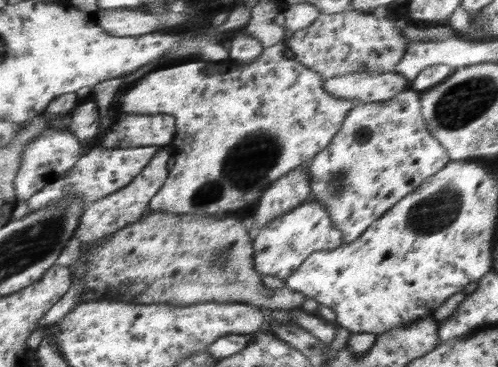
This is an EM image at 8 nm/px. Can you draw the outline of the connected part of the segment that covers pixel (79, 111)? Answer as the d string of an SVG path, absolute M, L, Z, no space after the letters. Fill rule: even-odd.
M91 97L84 98L69 113L66 121L68 130L75 134L79 143L96 142L101 135L99 131L99 110L97 102Z

